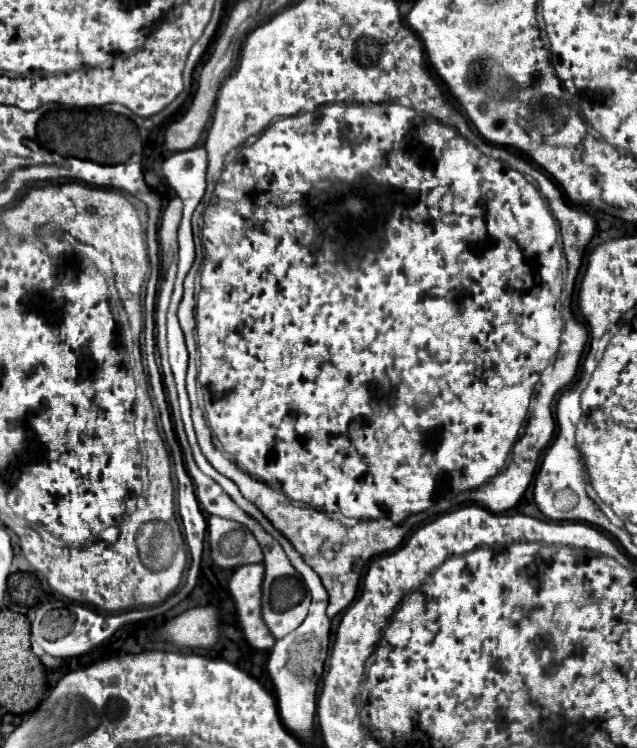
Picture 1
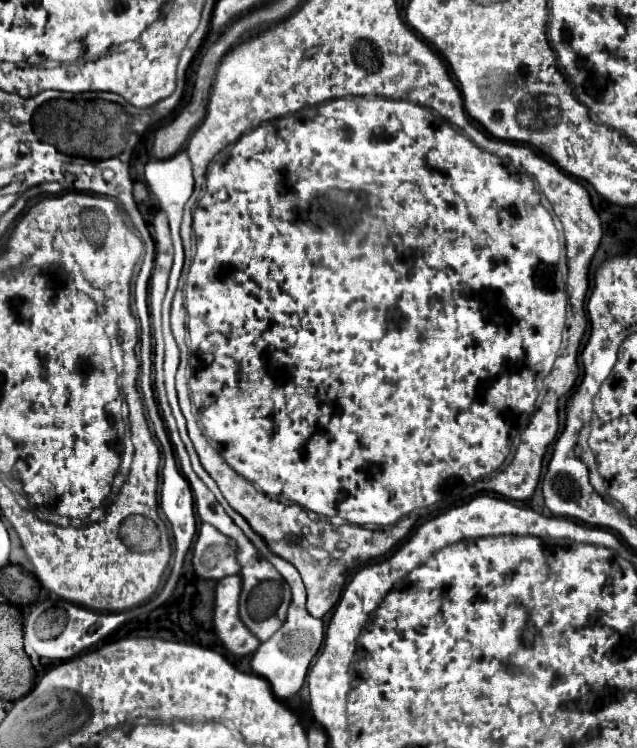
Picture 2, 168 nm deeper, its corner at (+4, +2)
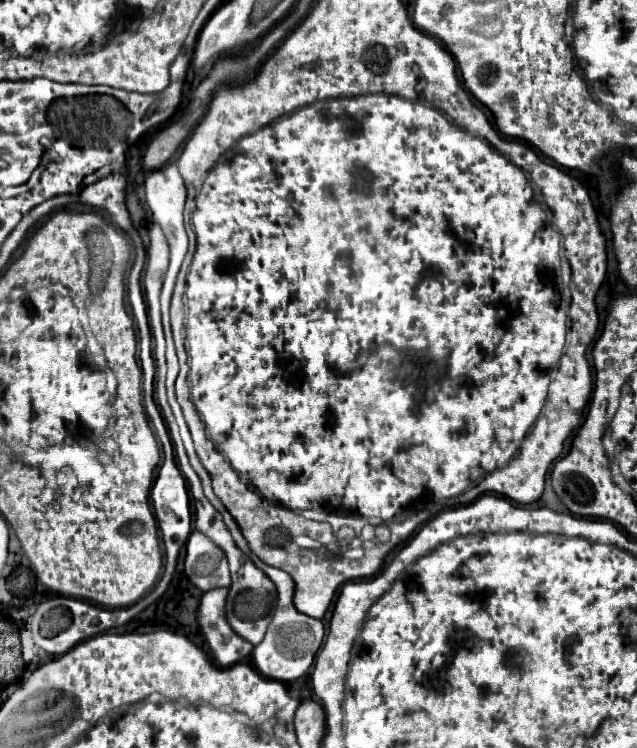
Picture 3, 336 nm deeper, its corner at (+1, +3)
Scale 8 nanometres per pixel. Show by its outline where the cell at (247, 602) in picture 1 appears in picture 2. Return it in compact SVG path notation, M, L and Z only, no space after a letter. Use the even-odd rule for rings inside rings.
M228 576L220 580L216 586L212 624L220 642L228 652L236 656L248 656L256 652L260 642L256 642L256 636L246 632L248 628L244 628L244 624L240 624L240 616L236 612L238 598L240 598L240 576Z

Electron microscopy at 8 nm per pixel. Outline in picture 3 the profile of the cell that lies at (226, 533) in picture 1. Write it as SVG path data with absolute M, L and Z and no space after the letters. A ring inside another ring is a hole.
M193 531L187 541L185 573L189 581L195 583L201 591L231 585L223 549L215 547L215 543L211 543L211 539L207 539L207 535L203 535L201 531Z

